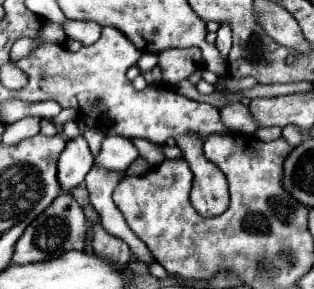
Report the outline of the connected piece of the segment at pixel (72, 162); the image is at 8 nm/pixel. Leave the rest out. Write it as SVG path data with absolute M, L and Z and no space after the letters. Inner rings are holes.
M83 136L67 140L67 146L59 158L61 190L69 192L77 188L85 180L85 174L91 170L91 166L93 166L93 154L89 150L87 140Z

